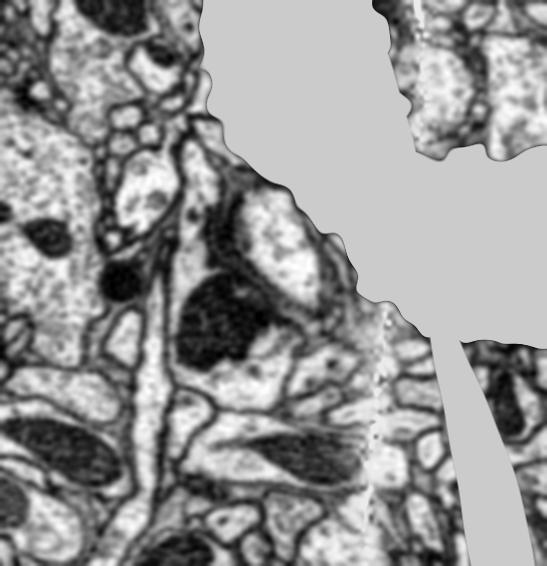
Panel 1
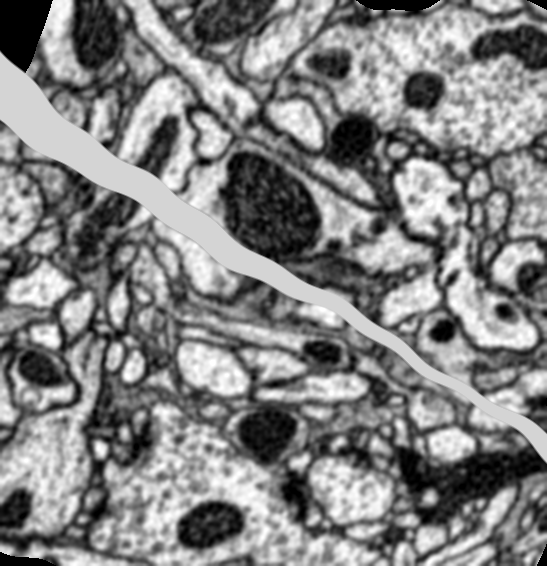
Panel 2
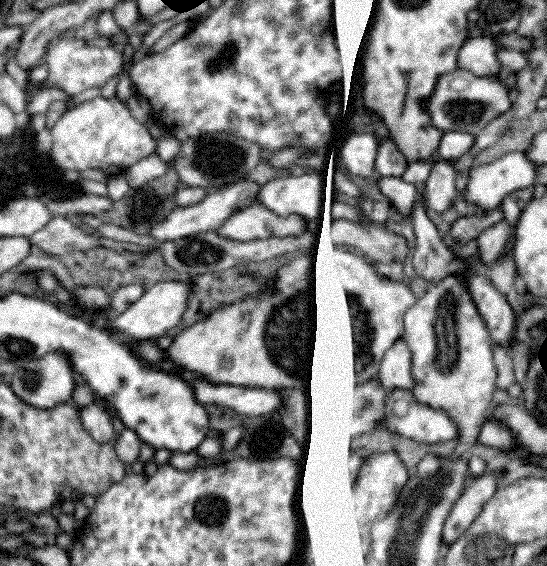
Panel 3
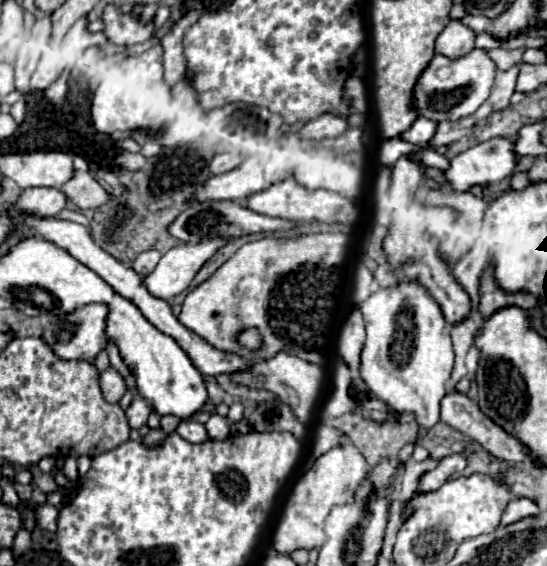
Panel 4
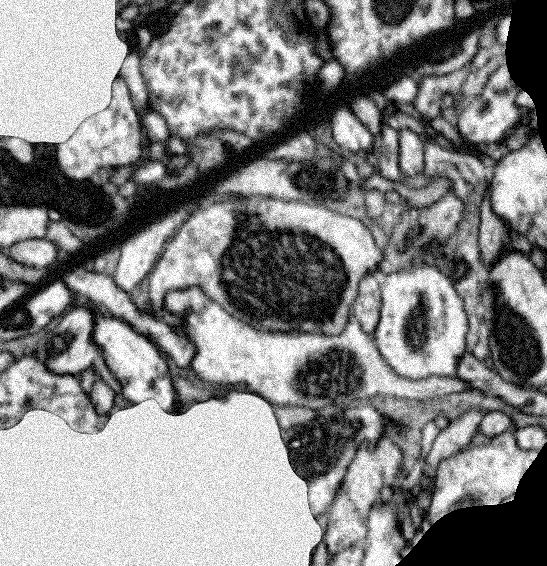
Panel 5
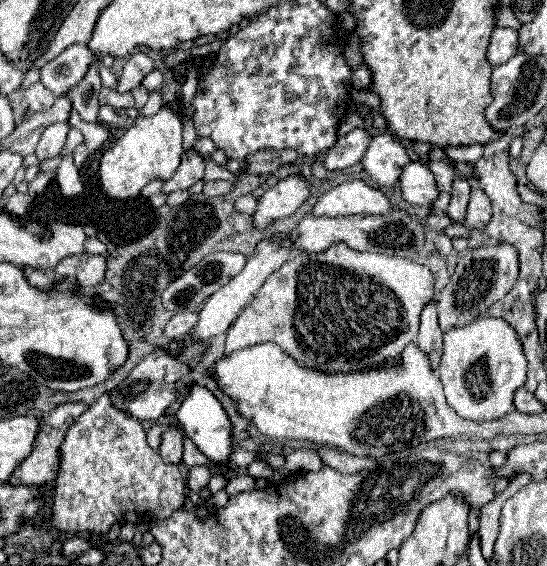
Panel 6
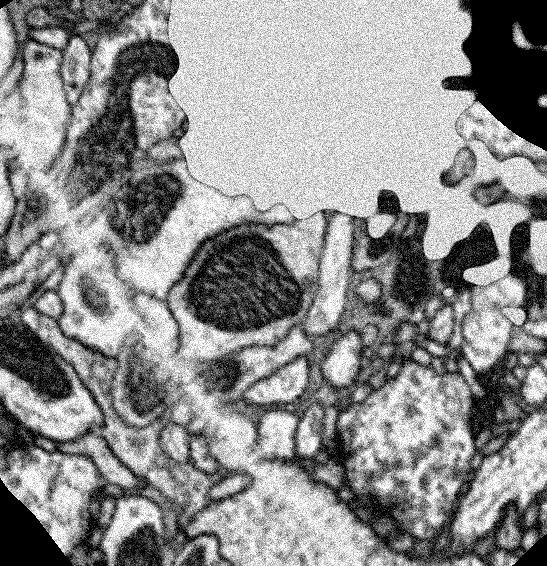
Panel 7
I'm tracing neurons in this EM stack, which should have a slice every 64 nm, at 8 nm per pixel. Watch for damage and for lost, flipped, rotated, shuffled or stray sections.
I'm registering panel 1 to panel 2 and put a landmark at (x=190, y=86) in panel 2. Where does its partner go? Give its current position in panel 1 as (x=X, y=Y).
(x=164, y=450)

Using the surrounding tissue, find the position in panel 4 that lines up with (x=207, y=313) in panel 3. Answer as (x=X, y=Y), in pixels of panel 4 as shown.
(x=208, y=282)

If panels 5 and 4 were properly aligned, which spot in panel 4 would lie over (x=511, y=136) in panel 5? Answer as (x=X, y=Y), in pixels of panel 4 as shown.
(x=514, y=180)

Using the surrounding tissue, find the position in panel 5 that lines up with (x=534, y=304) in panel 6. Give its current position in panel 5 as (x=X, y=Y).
(x=471, y=261)

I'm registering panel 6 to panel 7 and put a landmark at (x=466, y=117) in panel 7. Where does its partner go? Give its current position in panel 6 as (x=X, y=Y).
(x=64, y=340)

